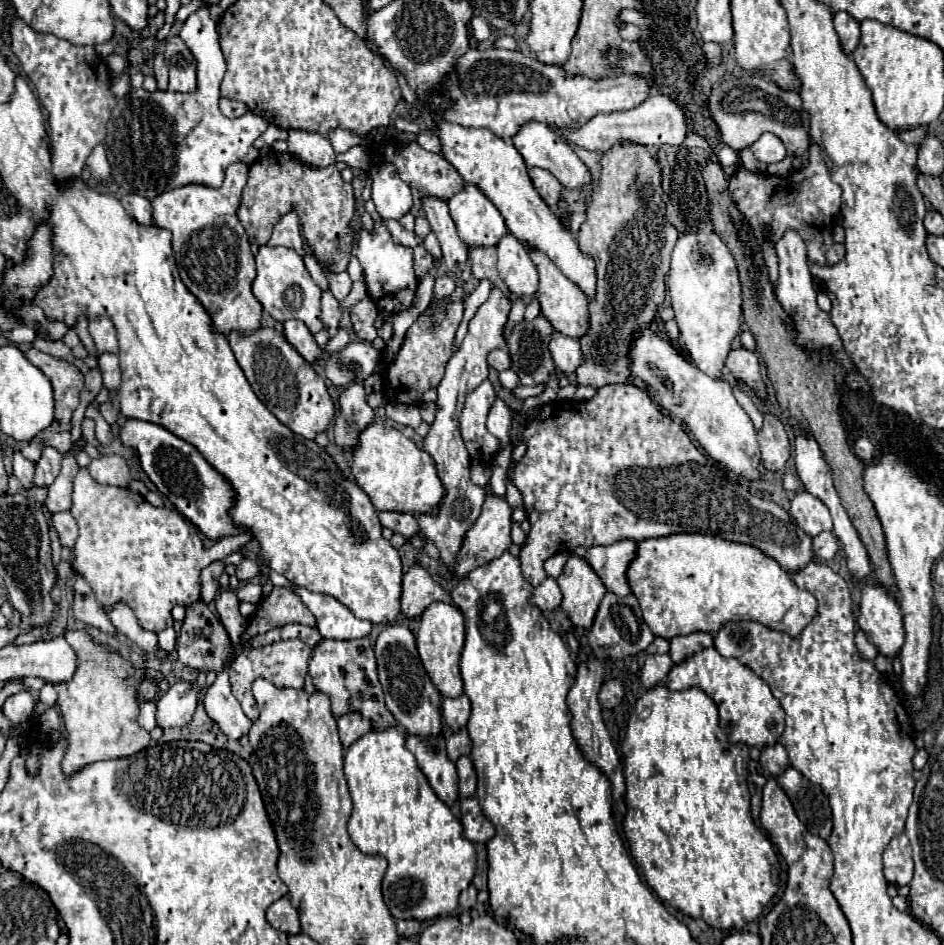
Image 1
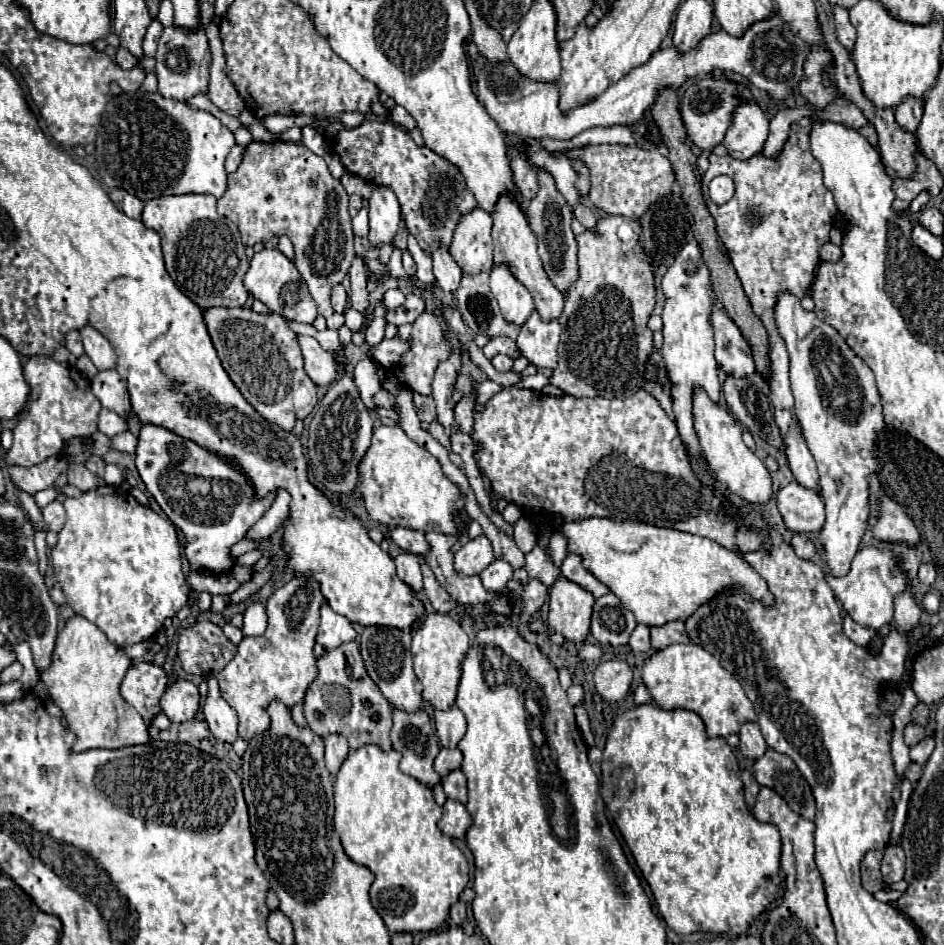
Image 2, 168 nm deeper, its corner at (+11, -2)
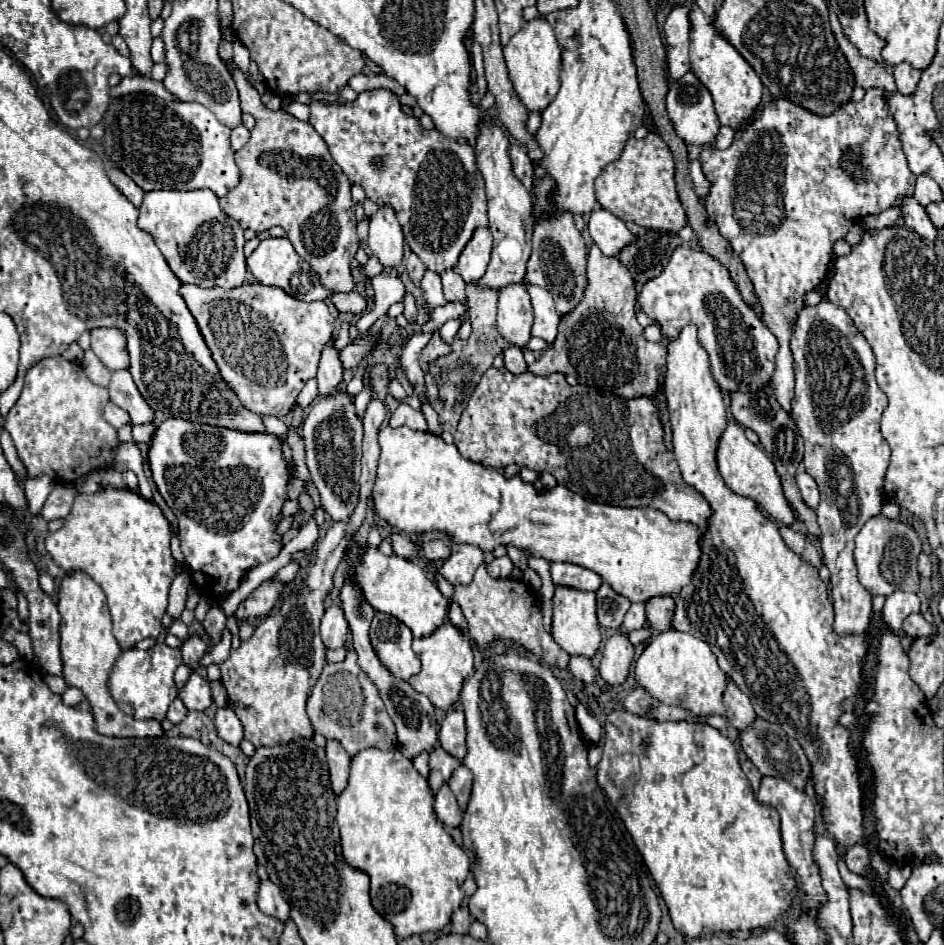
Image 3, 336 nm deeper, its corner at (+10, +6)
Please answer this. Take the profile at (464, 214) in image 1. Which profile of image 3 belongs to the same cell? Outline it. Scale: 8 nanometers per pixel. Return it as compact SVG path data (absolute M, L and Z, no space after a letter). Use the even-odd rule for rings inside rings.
M479 228L475 230L471 242L465 246L465 250L459 256L457 272L465 282L479 280L489 264L489 254L491 254L491 232L489 228Z

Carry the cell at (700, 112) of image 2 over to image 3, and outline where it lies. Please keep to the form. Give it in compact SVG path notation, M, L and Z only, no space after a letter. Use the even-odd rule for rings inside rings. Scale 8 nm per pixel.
M687 72L683 78L675 80L669 86L669 92L667 92L667 114L669 114L669 120L673 122L673 128L675 128L677 136L685 144L707 146L707 144L715 142L715 136L719 132L719 120L717 120L715 108L711 106L711 94L699 82L699 78L695 78L693 72Z

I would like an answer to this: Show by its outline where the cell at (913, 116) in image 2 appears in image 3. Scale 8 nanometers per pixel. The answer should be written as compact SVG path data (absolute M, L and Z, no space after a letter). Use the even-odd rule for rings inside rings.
M907 62L897 64L897 66L893 68L893 78L895 78L895 82L897 82L897 90L899 90L901 94L911 94L911 90L915 90L915 86L917 86L917 82L919 82L919 74L921 74L921 70L913 68L913 66L907 64Z

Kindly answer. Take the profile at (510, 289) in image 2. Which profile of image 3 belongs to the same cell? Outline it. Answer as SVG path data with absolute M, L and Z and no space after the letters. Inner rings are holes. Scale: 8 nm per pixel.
M511 284L499 292L499 314L497 330L499 334L517 348L525 348L531 338L533 310L527 298L527 288L523 284Z

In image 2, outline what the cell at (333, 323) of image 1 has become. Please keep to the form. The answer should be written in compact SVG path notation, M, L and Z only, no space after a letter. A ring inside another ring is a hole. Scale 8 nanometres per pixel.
M252 142L246 152L244 160L234 174L228 176L228 190L222 198L218 198L218 214L232 220L242 236L244 246L254 246L260 240L270 240L274 236L288 236L296 250L296 268L300 270L304 282L308 284L310 296L318 304L318 314L328 318L332 316L330 306L330 290L332 286L340 284L348 274L352 264L354 252L354 232L352 232L352 218L348 214L348 194L342 188L340 180L336 180L324 158L312 154L302 144L290 142Z

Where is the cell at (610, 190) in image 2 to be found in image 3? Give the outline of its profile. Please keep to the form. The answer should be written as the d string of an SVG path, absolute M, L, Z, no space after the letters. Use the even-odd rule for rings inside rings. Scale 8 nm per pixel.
M649 132L643 140L631 138L619 160L607 164L596 178L597 202L601 204L601 208L613 212L625 222L633 222L649 230L679 232L685 226L687 216L677 198L673 172L671 150L659 138L659 134Z

